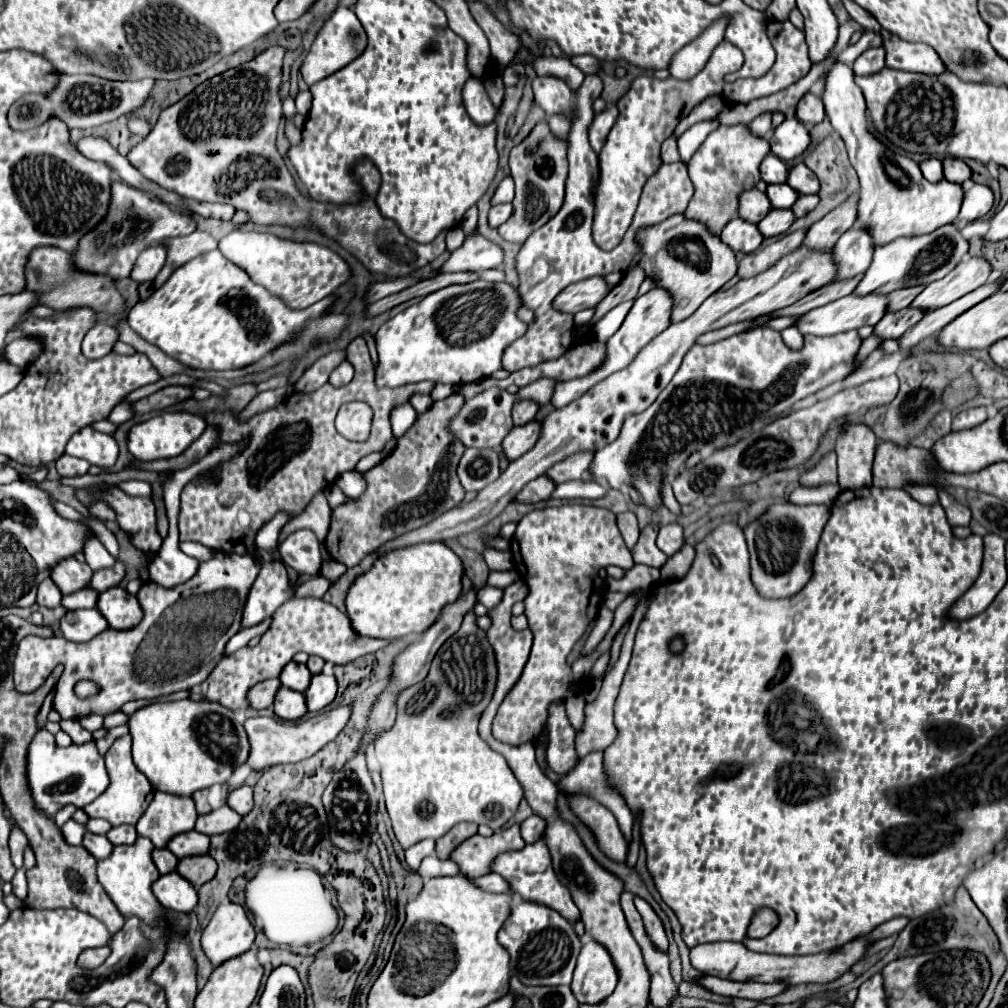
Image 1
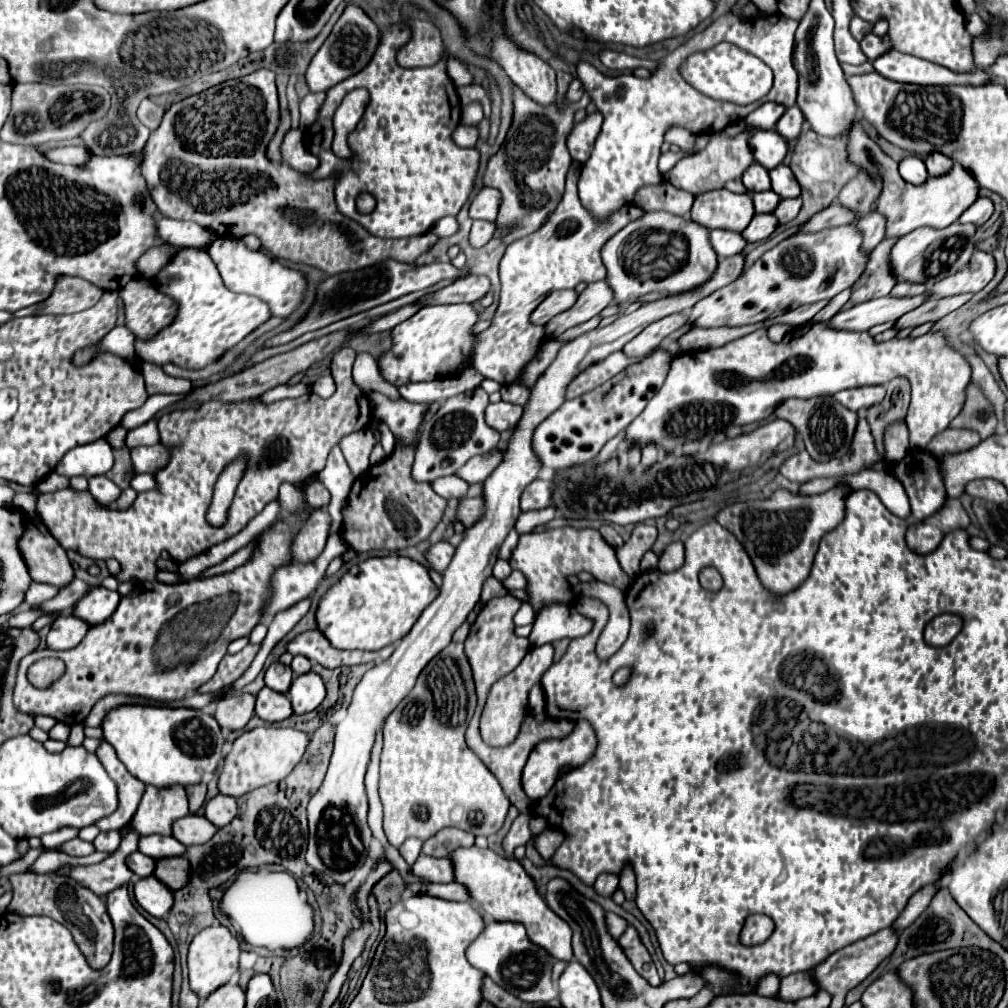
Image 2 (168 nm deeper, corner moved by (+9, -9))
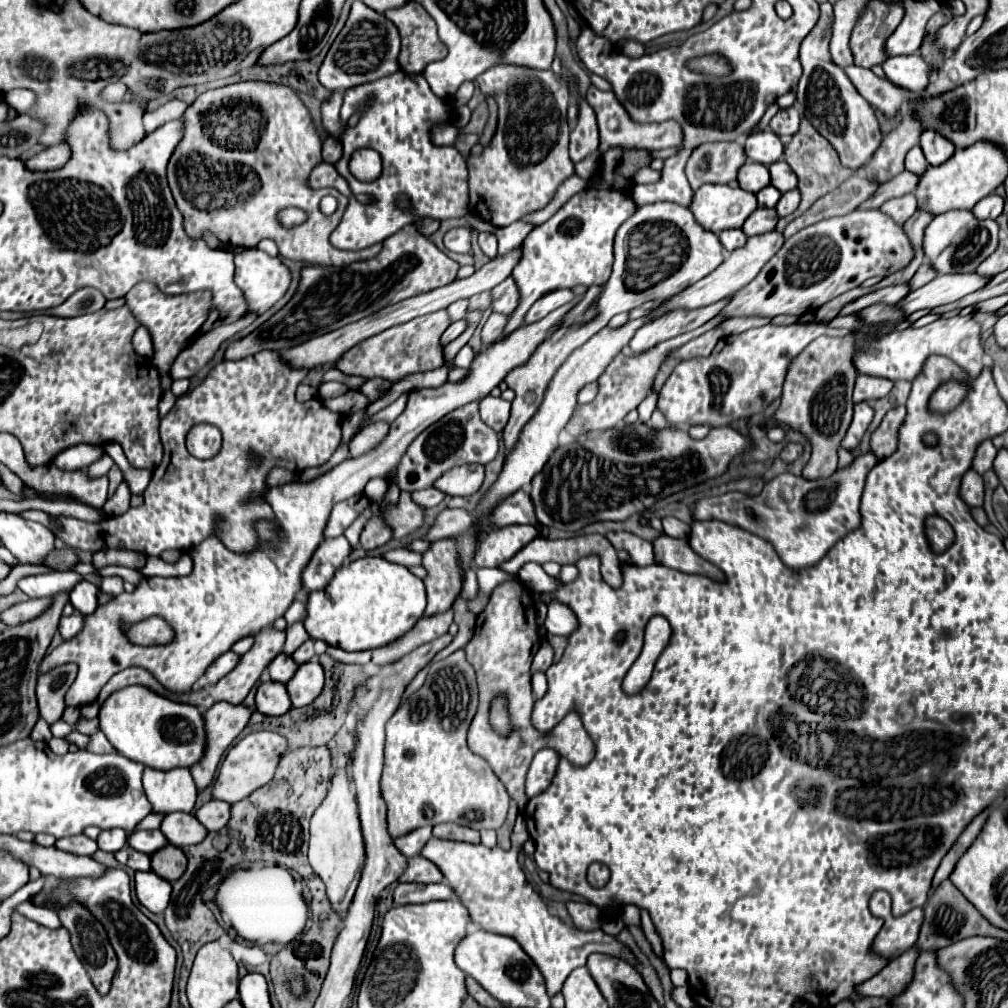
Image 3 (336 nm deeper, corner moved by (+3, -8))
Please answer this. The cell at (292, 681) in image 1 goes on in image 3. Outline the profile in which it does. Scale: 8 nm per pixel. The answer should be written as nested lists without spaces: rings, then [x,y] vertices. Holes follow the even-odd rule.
[[[279,653],[267,667],[269,677],[277,683],[287,683],[295,675],[295,669],[297,669],[297,663],[293,663],[291,655],[285,655],[285,653]]]

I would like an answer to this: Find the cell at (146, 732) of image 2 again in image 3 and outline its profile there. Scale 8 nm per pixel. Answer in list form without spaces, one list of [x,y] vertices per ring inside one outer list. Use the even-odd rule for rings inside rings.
[[[123,687],[121,691],[109,695],[99,711],[99,723],[101,731],[107,735],[109,743],[125,757],[143,763],[145,767],[153,769],[173,769],[173,767],[191,767],[201,759],[205,751],[205,723],[195,705],[187,703],[175,703],[171,699],[165,699],[161,695],[155,695],[147,687]]]

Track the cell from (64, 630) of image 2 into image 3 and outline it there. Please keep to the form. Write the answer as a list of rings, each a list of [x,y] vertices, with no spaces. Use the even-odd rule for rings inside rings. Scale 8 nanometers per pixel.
[[[73,613],[69,617],[61,617],[59,621],[59,633],[63,635],[63,639],[71,639],[73,635],[77,635],[83,627],[83,617],[79,613]]]

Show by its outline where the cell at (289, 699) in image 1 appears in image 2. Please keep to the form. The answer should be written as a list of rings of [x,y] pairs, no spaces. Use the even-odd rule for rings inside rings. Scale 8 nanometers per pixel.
[[[265,686],[257,694],[255,714],[259,718],[263,718],[265,722],[281,722],[293,714],[293,708],[291,708],[289,698],[285,698],[285,694],[279,694],[279,692]]]

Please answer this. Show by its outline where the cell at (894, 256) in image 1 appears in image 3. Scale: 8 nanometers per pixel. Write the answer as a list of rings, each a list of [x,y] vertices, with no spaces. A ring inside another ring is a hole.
[[[947,211],[945,215],[937,215],[929,227],[925,229],[923,253],[929,257],[933,267],[939,273],[969,273],[979,267],[983,259],[987,259],[999,243],[999,223],[993,219],[977,219],[971,211]]]

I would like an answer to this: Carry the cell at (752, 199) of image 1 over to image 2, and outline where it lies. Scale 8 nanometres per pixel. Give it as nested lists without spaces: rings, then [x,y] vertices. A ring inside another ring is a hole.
[[[727,188],[711,190],[695,196],[691,208],[691,220],[703,224],[709,230],[723,228],[743,232],[755,216],[753,200],[749,194],[733,194]]]

